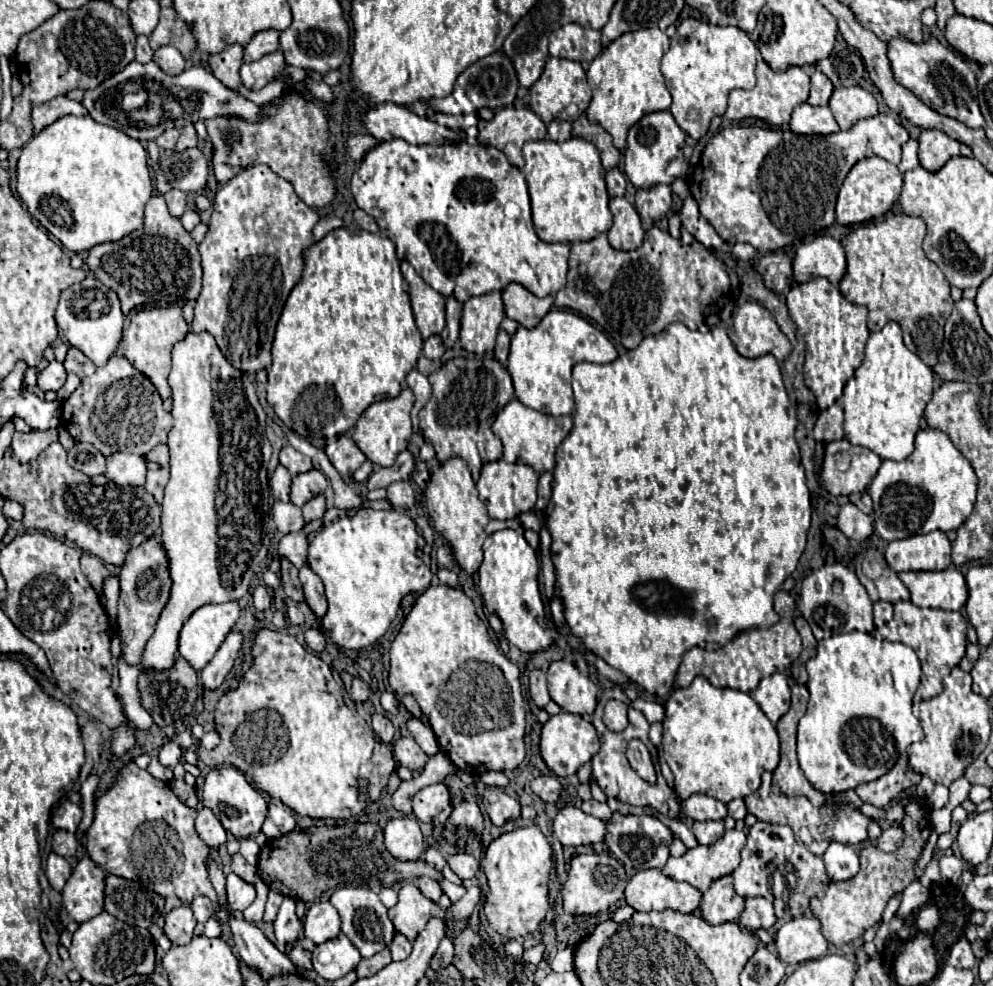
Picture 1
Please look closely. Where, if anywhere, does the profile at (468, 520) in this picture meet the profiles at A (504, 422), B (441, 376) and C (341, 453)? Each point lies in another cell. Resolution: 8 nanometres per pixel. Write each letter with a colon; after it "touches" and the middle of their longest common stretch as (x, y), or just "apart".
A: apart
B: touches (463, 459)
C: apart

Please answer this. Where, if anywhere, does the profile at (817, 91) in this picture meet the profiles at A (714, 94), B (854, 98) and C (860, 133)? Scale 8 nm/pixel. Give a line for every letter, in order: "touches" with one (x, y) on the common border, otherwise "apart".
A: apart
B: touches (831, 95)
C: apart

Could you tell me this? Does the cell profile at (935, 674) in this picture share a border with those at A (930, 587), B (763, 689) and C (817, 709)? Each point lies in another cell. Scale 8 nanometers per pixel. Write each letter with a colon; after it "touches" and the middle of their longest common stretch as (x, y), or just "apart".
A: touches (934, 607)
B: apart
C: touches (919, 661)

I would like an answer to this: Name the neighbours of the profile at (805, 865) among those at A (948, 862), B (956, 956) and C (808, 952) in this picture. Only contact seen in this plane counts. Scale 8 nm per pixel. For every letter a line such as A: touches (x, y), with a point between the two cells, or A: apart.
A: apart
B: apart
C: touches (794, 917)

